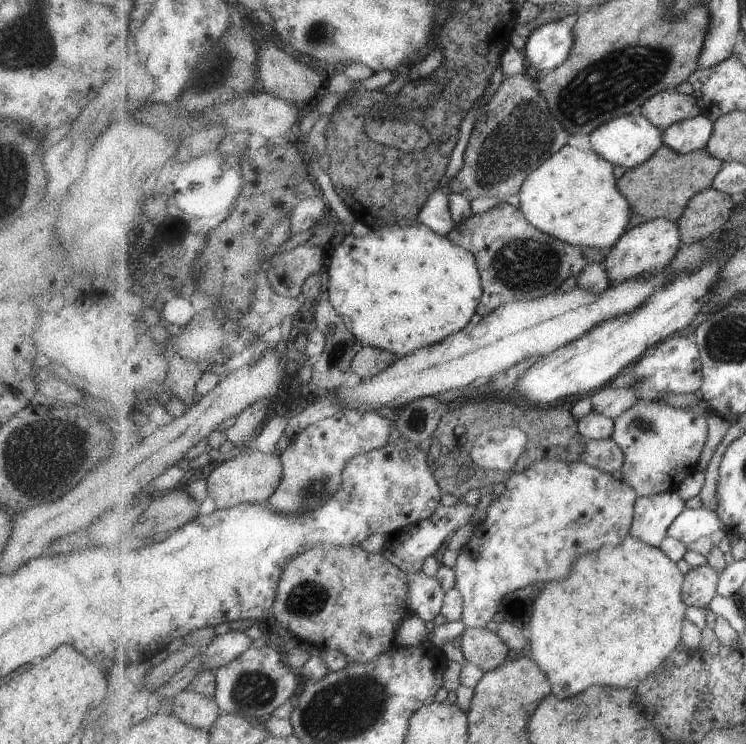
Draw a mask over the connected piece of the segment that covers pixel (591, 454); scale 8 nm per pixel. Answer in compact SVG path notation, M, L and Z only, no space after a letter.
M613 438L607 440L592 439L586 445L584 452L580 454L579 461L585 461L589 466L594 466L611 474L615 470L623 468L626 454Z

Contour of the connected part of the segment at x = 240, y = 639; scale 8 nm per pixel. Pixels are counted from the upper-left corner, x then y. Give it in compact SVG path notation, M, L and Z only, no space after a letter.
M234 631L217 635L207 648L205 648L205 670L219 670L222 666L238 659L244 652L253 646L253 639L244 631Z

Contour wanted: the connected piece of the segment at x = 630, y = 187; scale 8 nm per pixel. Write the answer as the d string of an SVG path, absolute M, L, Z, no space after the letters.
M667 145L661 146L647 162L629 169L619 179L620 191L632 206L632 229L659 217L679 223L688 202L699 192L712 186L725 166L724 160L713 156L706 148L684 155Z

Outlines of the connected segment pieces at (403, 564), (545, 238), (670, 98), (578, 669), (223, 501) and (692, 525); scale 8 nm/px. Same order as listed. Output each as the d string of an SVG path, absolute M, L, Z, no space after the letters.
M462 499L450 507L441 504L437 507L437 510L431 518L425 519L415 526L405 527L403 531L396 532L395 535L388 536L382 553L387 560L396 564L402 571L408 572L409 574L420 573L423 564L425 564L425 560L429 556L433 556L443 546L443 542L449 538L451 532L455 532L465 522L467 524L471 520L473 512L475 512L475 506L465 504Z
M499 202L487 213L473 214L468 219L457 223L448 237L456 245L466 248L477 257L484 284L484 295L481 297L478 308L478 314L482 318L489 316L502 304L511 303L513 300L535 300L535 298L547 296L555 292L568 278L573 275L579 276L591 263L603 262L606 258L598 248L572 245L543 232L528 221L520 207L514 208L506 202Z
M663 91L642 104L639 111L653 124L667 130L672 124L703 114L705 110L693 94L686 95L675 91Z
M630 534L625 539L624 544L617 546L605 545L599 550L580 556L573 565L571 574L565 580L541 585L542 591L537 597L537 602L535 602L533 618L529 627L531 632L530 653L533 654L540 667L547 673L552 684L553 694L559 699L571 698L571 696L575 696L575 694L579 694L579 692L583 692L583 690L597 684L635 689L643 679L646 679L656 668L659 668L671 658L675 648L679 646L679 642L682 640L682 632L686 623L687 605L682 597L685 577L683 572L679 570L679 566L661 550L661 547L644 543Z
M257 450L251 454L238 453L210 473L208 491L217 509L230 509L241 503L265 503L281 486L283 475L284 466L279 453L265 454Z
M687 506L669 527L668 536L690 545L703 537L712 538L717 544L729 534L717 511L705 507L690 509Z

